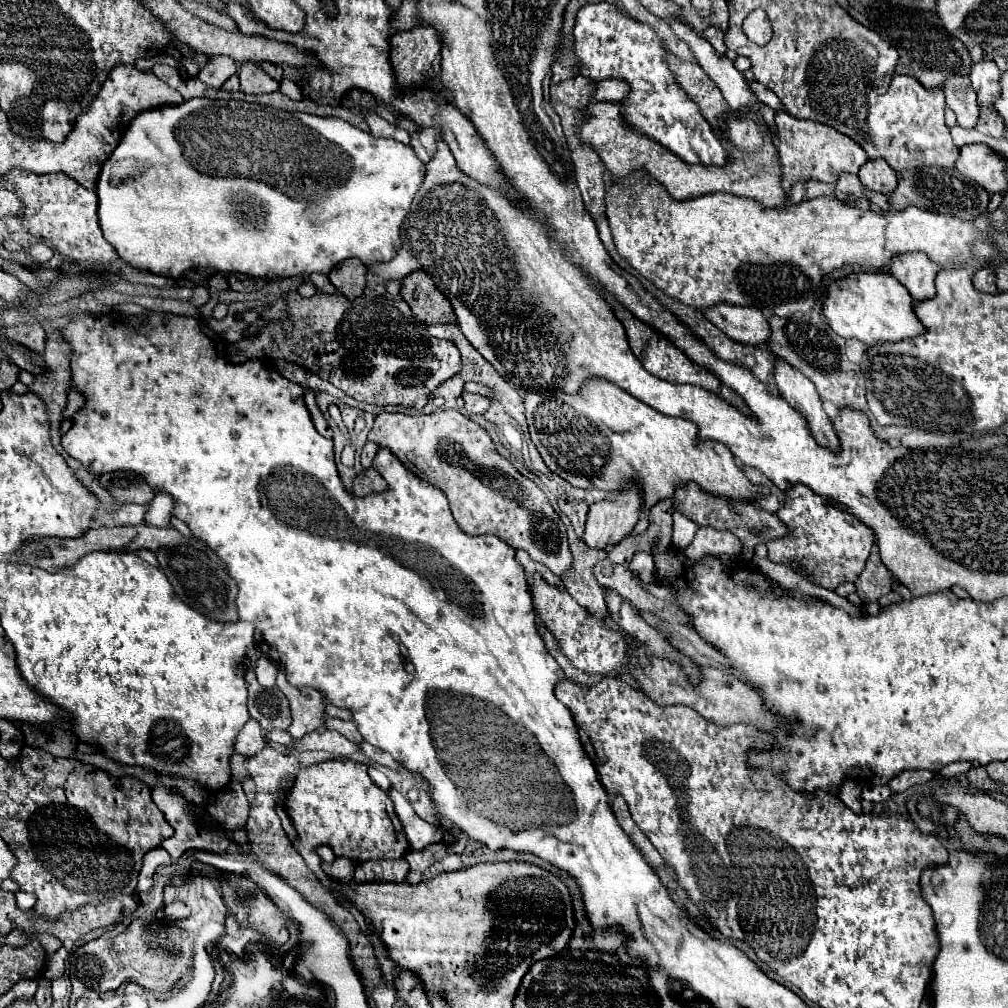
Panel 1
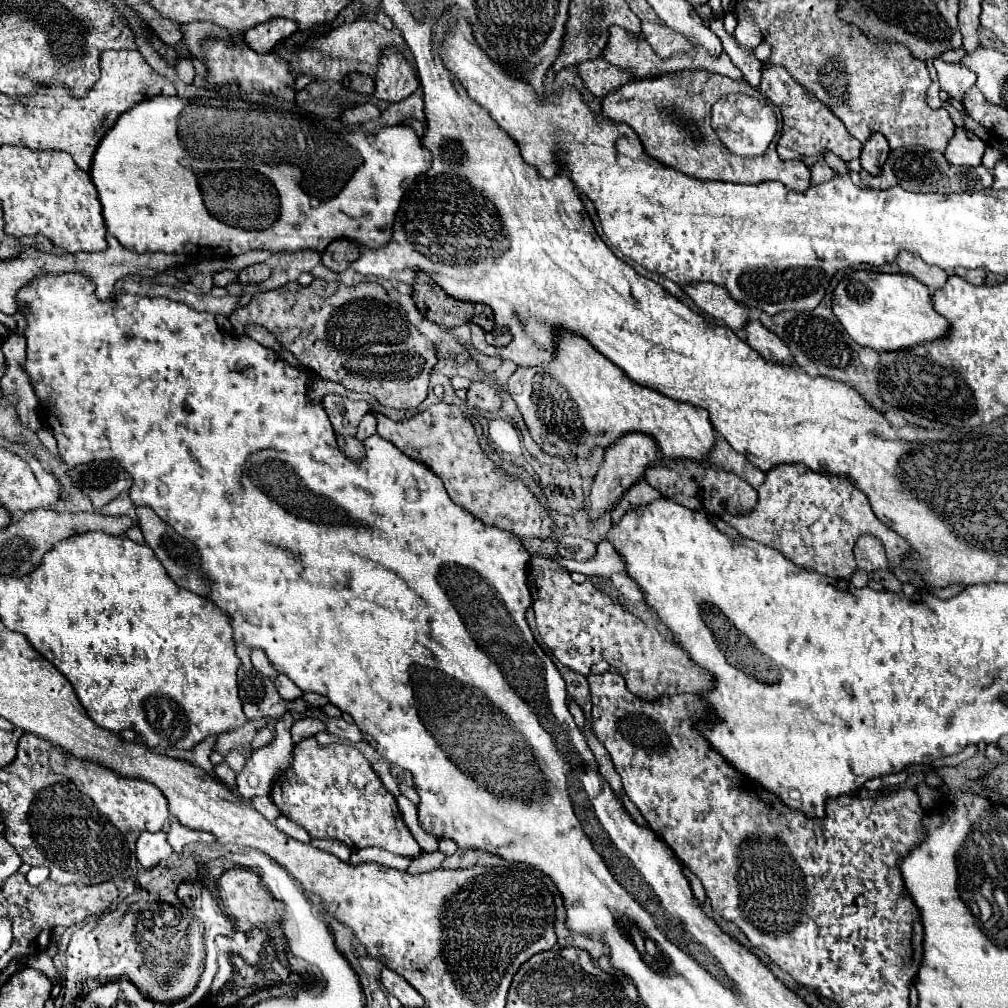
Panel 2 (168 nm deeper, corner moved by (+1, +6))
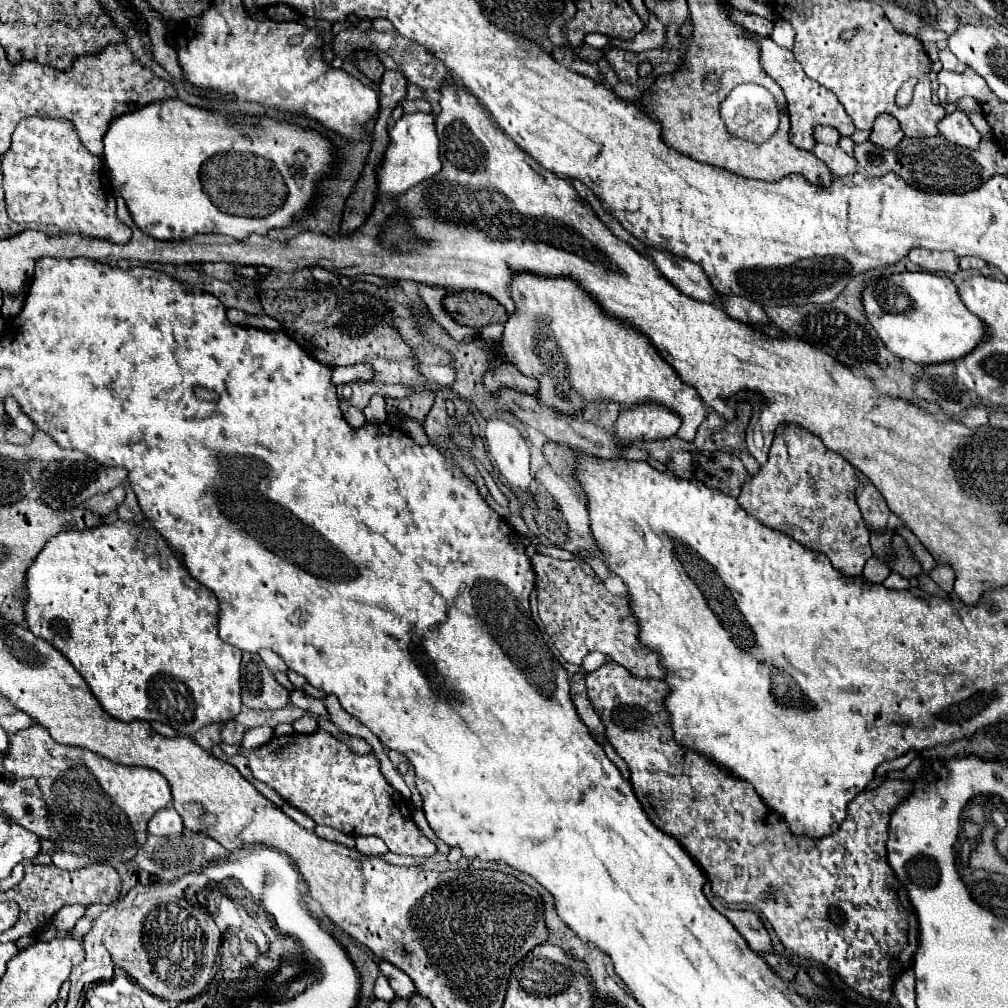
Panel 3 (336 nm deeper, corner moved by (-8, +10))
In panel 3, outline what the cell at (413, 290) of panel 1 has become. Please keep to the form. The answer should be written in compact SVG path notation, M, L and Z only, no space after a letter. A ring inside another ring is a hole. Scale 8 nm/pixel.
M459 291L445 295L443 299L445 311L461 325L481 329L493 323L507 323L507 311L489 295L479 291Z

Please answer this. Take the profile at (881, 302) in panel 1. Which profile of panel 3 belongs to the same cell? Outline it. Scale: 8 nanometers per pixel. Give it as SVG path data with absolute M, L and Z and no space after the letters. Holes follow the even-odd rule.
M897 273L867 281L861 293L867 321L877 331L883 345L897 357L919 365L953 361L983 339L983 323L967 311L949 277L933 273Z

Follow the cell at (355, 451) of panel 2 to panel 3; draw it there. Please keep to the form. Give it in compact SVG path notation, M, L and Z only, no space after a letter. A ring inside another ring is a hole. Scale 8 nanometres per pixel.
M349 407L345 411L345 421L353 427L353 429L361 429L365 425L365 415L361 411L357 411L355 407Z

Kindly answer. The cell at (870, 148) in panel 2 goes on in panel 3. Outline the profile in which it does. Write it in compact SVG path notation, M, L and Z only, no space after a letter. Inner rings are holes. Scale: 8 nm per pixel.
M879 115L875 119L873 131L871 131L871 137L869 137L869 141L873 145L879 145L883 149L893 149L901 139L903 139L903 131L901 131L895 117Z

